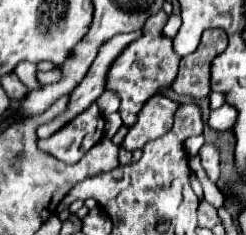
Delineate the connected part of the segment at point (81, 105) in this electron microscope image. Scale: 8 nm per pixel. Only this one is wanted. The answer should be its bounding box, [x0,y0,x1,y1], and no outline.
[36,31,140,139]

